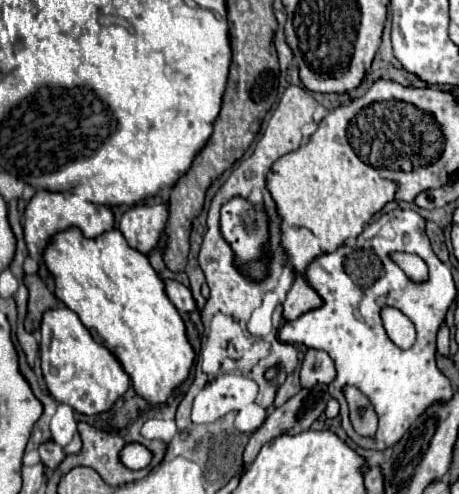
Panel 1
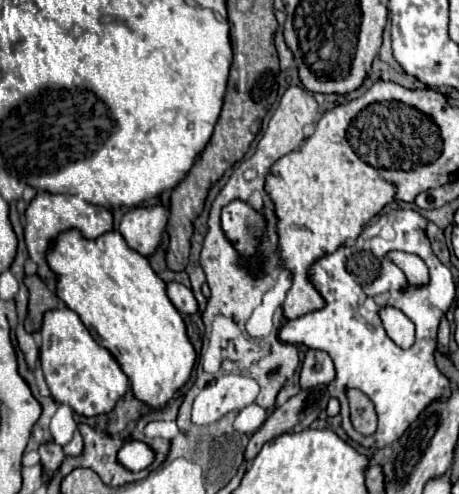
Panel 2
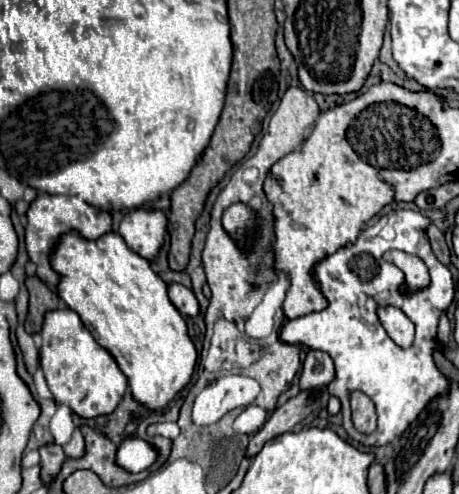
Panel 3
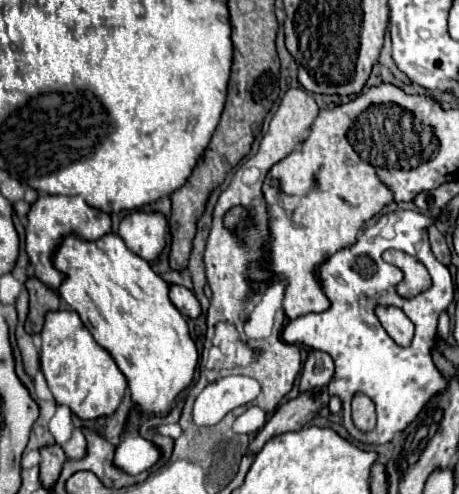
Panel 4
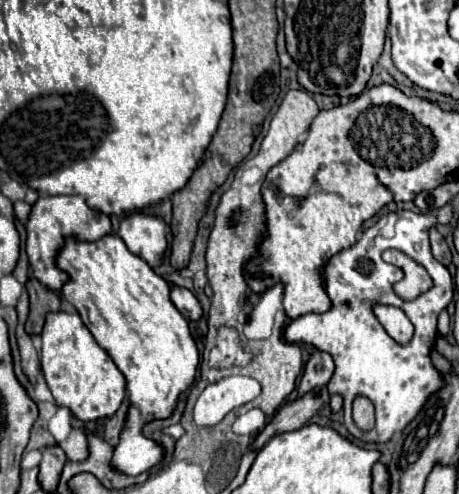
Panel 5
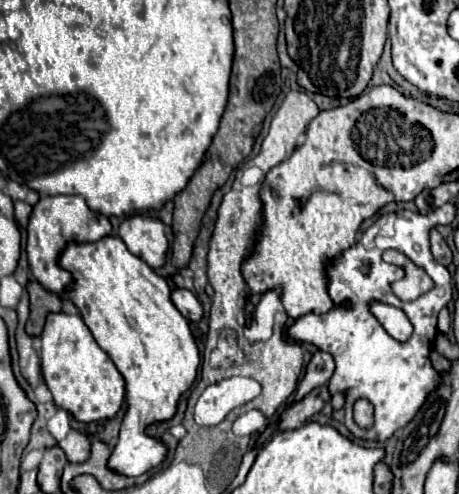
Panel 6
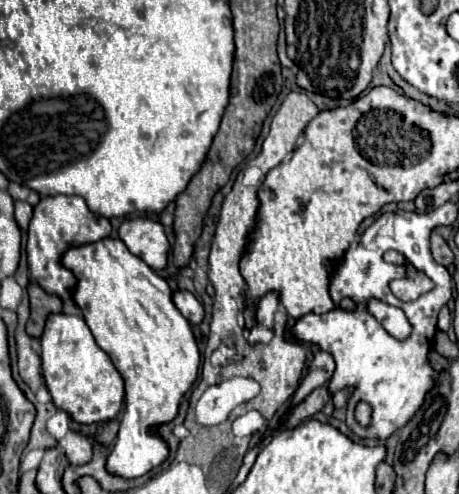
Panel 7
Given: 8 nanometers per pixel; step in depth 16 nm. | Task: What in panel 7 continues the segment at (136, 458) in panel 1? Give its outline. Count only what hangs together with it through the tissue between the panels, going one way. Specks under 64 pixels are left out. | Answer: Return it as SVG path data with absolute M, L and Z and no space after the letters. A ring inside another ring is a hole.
M102 238L94 244L80 246L72 244L62 254L62 266L68 268L76 278L76 286L70 292L72 302L80 308L84 322L92 330L98 346L110 356L126 384L126 408L122 414L118 440L110 450L106 468L122 478L138 478L160 466L168 458L166 442L148 434L148 428L170 422L178 412L180 398L192 388L200 366L200 352L196 340L192 336L188 320L178 312L172 302L172 288L168 286L168 282L158 276L148 264L144 264L144 260L134 256L120 238Z

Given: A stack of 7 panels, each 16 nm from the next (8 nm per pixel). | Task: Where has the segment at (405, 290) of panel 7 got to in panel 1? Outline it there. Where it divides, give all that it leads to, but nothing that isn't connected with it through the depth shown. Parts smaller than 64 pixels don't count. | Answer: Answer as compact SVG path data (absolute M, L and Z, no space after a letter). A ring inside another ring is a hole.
M396 252L391 254L391 258L413 282L424 282L427 280L428 268L418 255Z

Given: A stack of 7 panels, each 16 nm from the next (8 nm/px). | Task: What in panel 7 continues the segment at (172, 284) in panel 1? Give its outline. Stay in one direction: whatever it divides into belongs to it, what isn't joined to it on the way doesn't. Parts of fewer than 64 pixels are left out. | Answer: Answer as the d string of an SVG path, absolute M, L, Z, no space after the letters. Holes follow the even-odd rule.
M176 290L172 294L172 300L174 300L176 308L182 312L184 318L188 318L194 324L198 324L202 320L204 308L202 308L202 304L196 300L196 296L192 292L188 292L188 290Z

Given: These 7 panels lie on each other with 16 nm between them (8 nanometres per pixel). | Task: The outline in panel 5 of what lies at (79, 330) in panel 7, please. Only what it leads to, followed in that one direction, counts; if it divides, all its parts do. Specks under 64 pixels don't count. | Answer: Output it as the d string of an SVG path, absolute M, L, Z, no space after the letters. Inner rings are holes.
M64 310L50 312L40 336L42 372L56 404L70 408L70 412L84 422L112 416L126 394L126 380L108 352L96 344L94 336L82 324L80 316Z

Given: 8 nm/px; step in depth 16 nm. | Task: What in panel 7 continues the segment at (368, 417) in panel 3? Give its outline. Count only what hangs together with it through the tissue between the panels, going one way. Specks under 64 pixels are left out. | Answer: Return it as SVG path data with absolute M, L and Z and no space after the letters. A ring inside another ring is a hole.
M360 400L360 404L356 404L356 412L354 412L356 420L360 426L370 426L372 424L372 406L364 400Z

